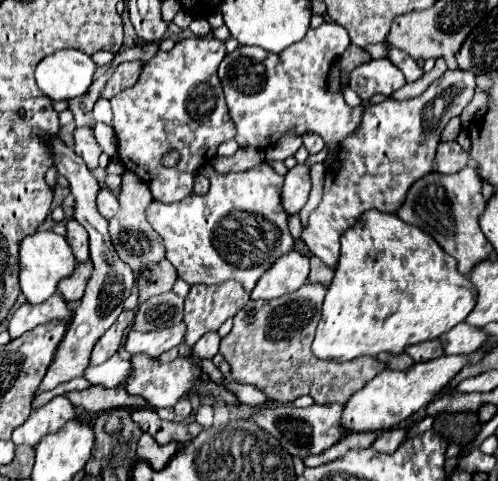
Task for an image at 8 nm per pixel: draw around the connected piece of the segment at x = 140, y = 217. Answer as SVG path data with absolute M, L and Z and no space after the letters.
M126 170L122 174L122 188L120 188L118 202L120 202L120 210L110 220L110 228L108 228L110 240L112 240L114 250L118 252L120 260L126 262L132 268L132 272L138 280L138 278L144 276L144 268L156 266L166 258L166 248L164 248L162 238L158 236L158 232L146 220L146 208L152 204L150 188L142 180L138 180L138 176L134 176L134 172Z

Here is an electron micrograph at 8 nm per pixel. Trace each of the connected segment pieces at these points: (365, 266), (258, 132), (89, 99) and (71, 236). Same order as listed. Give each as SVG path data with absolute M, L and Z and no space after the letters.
M376 208L366 210L360 220L342 234L342 254L336 264L336 276L328 286L322 320L312 344L314 356L348 362L360 356L378 356L380 352L402 354L410 344L446 334L456 324L464 322L476 304L474 284L468 276L460 274L456 266L456 260L418 226L400 220L396 214L380 212Z
M324 22L316 30L310 28L310 32L298 44L292 44L290 48L286 48L284 54L278 54L278 56L270 56L270 52L266 54L258 46L238 46L232 54L226 54L226 58L218 68L218 78L226 94L230 116L234 114L234 124L238 130L236 134L238 146L240 148L252 146L262 150L270 148L278 142L278 136L292 132L294 126L298 126L298 136L302 136L304 132L316 132L324 138L326 144L330 142L340 144L344 138L352 136L362 122L362 104L352 108L346 104L341 92L330 92L326 86L328 70L334 58L340 56L348 48L348 44L350 44L348 32L340 24Z
M104 74L104 76L100 76L98 80L94 80L92 86L88 88L88 92L86 92L84 96L78 96L78 98L68 100L68 110L74 114L76 126L94 126L92 106L94 106L94 102L98 100L100 90L102 90L102 86L106 84L108 76L110 76L110 74Z
M70 218L70 220L66 222L66 228L68 228L66 238L70 240L70 248L72 248L74 256L76 256L76 260L78 260L78 262L86 262L86 260L90 258L86 230L84 230L84 228L74 220L74 218Z

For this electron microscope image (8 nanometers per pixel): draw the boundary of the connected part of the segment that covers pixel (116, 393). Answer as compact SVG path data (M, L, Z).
M90 386L80 392L68 392L66 394L72 404L78 408L84 408L88 412L106 412L114 408L146 408L146 400L132 396L126 392L124 386L116 388L104 388L104 386Z

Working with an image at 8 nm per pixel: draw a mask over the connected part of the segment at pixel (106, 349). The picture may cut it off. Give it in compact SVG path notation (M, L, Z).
M124 310L118 320L112 324L112 328L106 330L106 334L98 340L98 344L94 346L94 352L92 352L92 358L90 358L90 364L102 364L106 362L110 356L114 356L118 350L120 350L120 344L122 344L122 334L124 330L130 326L130 322L134 320L134 312L132 310Z

